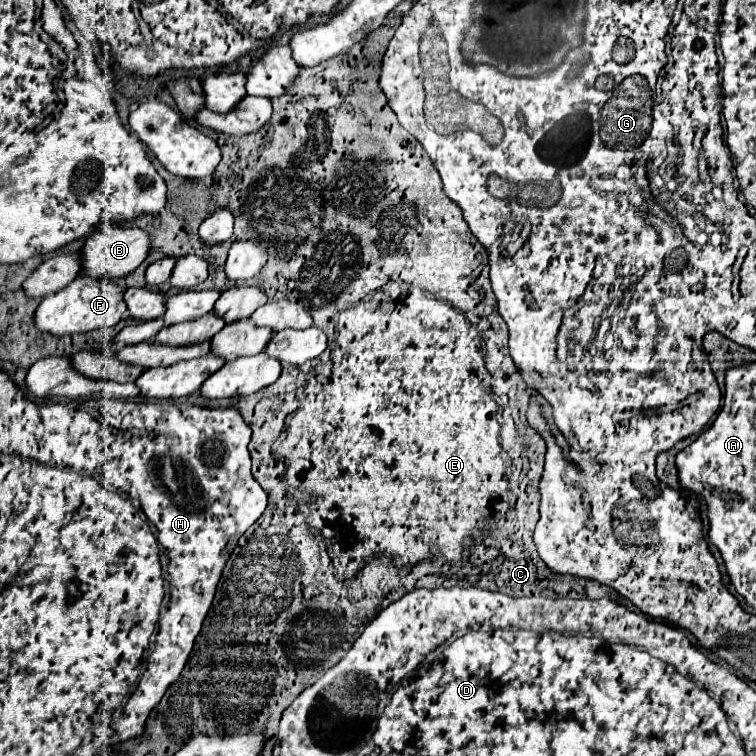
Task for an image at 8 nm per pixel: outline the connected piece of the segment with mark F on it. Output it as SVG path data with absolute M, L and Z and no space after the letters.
M77 277L65 289L41 299L35 311L35 327L39 331L45 331L57 337L87 333L87 331L93 331L87 327L101 329L101 327L117 325L123 319L125 311L127 311L127 305L123 301L123 289L117 283L113 283L111 279L103 279L103 283L95 283L95 279Z

